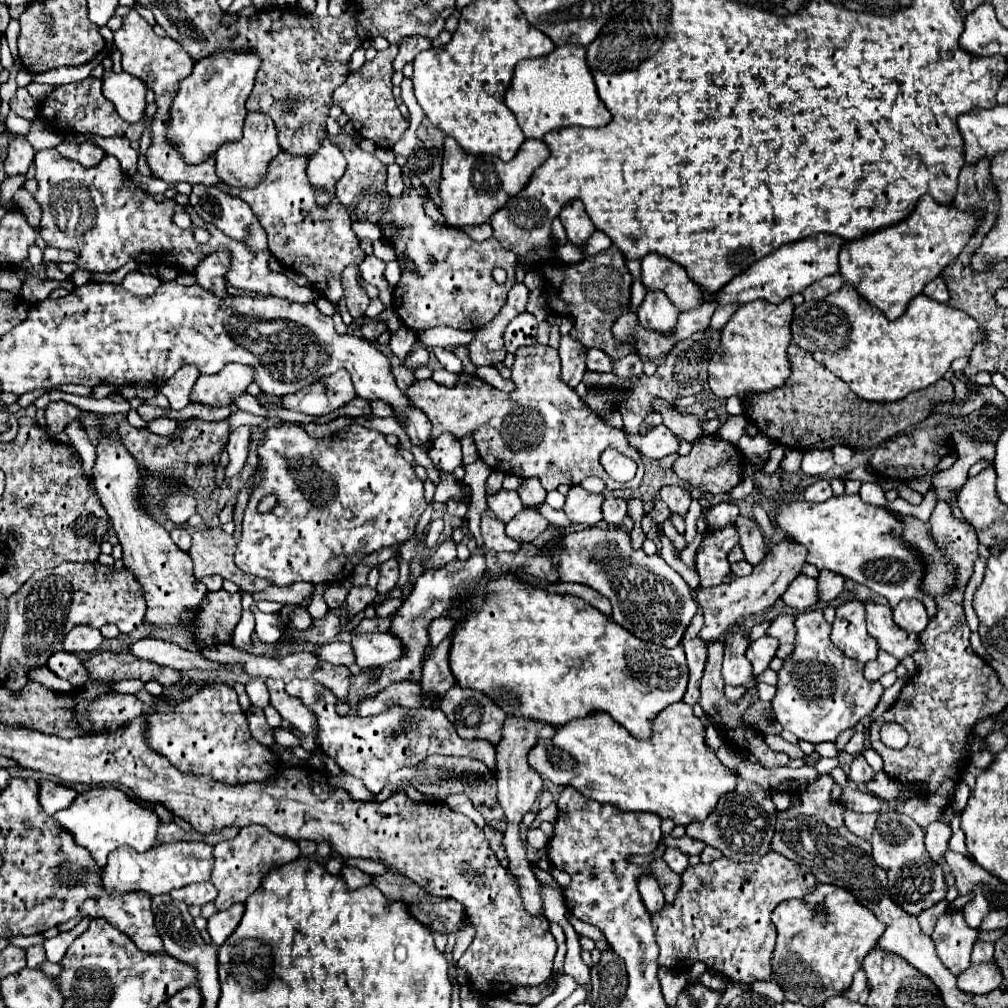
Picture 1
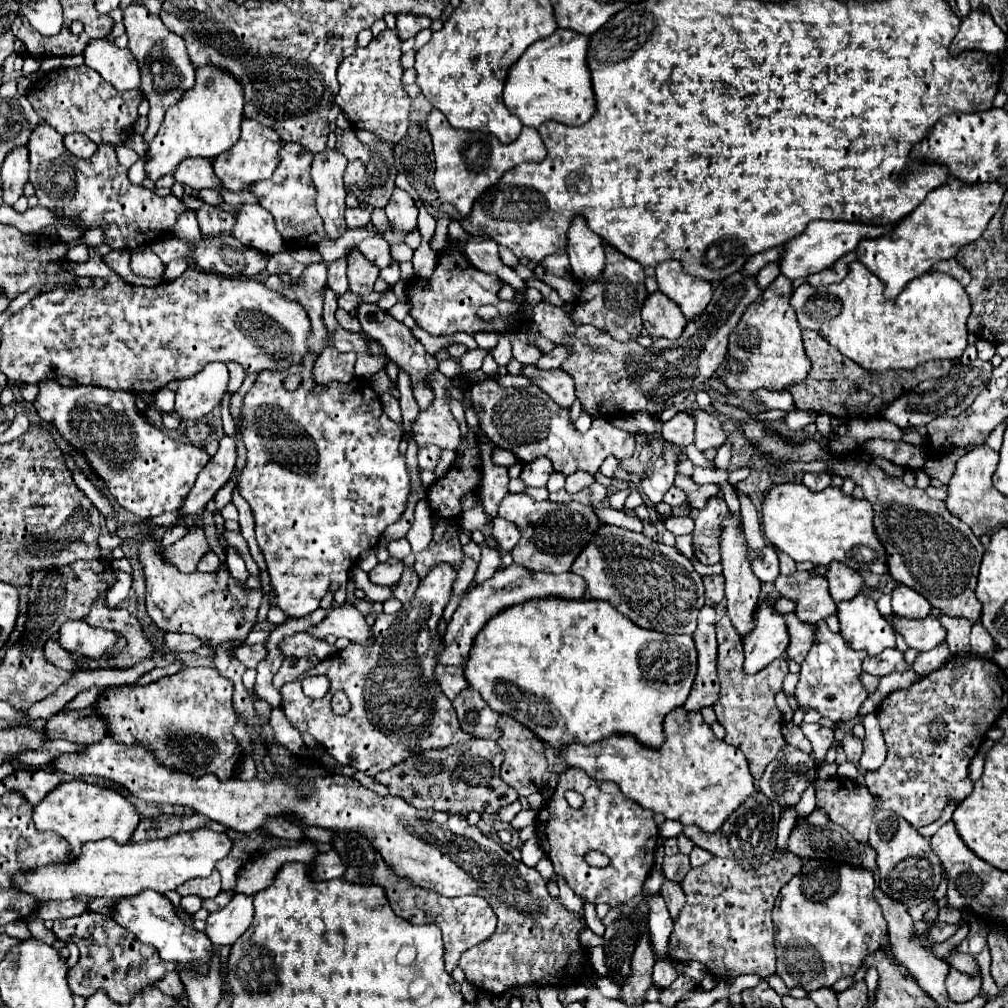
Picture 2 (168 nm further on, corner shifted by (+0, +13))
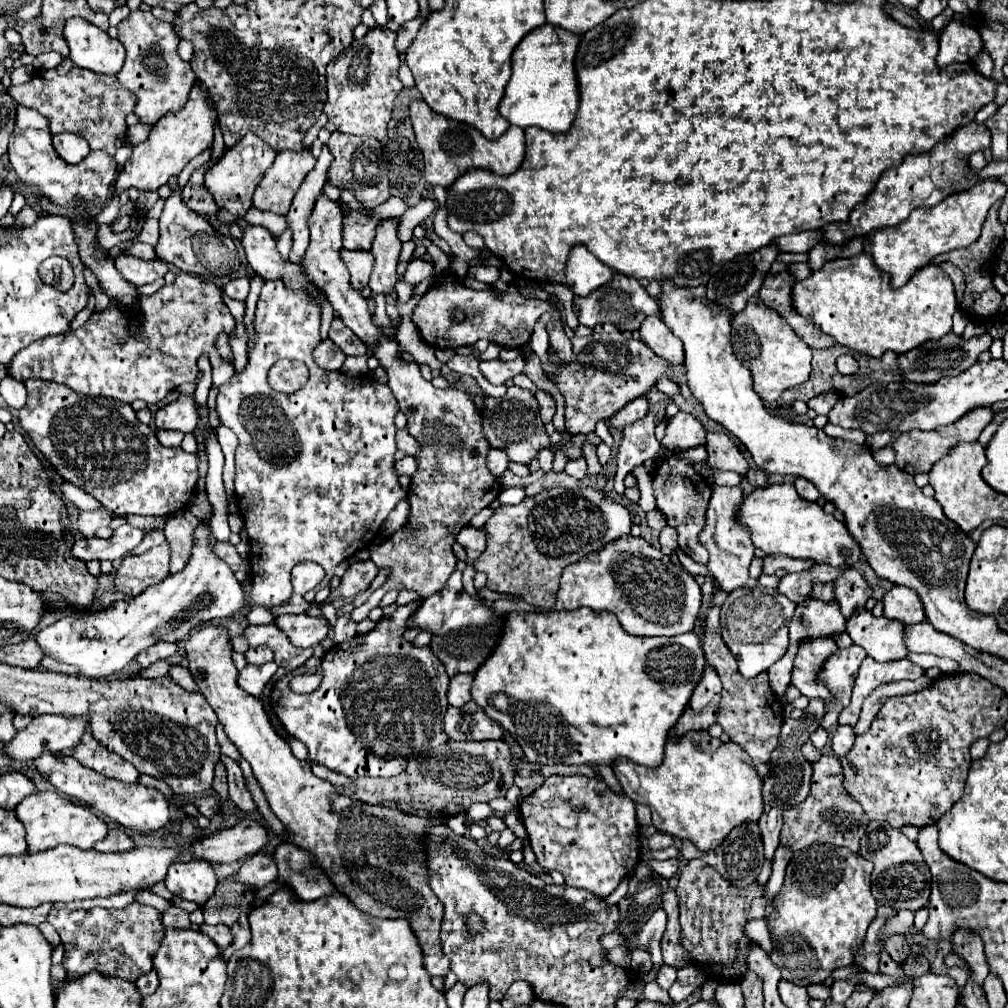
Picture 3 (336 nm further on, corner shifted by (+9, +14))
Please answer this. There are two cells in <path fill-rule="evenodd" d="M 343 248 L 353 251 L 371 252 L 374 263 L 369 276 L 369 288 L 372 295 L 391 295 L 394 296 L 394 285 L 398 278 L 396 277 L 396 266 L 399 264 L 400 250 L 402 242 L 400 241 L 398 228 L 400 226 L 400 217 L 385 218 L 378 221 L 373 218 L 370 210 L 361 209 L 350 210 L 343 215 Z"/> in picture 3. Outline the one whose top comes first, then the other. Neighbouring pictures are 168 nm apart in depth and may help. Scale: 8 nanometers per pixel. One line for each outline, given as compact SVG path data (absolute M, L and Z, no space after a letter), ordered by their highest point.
M350 210L343 215L343 248L353 251L368 252L375 237L379 221L371 215L370 210Z
M400 217L381 219L376 225L374 241L372 241L371 252L374 263L369 276L369 288L372 295L394 296L394 285L396 277L396 266L399 264L400 241L398 228Z

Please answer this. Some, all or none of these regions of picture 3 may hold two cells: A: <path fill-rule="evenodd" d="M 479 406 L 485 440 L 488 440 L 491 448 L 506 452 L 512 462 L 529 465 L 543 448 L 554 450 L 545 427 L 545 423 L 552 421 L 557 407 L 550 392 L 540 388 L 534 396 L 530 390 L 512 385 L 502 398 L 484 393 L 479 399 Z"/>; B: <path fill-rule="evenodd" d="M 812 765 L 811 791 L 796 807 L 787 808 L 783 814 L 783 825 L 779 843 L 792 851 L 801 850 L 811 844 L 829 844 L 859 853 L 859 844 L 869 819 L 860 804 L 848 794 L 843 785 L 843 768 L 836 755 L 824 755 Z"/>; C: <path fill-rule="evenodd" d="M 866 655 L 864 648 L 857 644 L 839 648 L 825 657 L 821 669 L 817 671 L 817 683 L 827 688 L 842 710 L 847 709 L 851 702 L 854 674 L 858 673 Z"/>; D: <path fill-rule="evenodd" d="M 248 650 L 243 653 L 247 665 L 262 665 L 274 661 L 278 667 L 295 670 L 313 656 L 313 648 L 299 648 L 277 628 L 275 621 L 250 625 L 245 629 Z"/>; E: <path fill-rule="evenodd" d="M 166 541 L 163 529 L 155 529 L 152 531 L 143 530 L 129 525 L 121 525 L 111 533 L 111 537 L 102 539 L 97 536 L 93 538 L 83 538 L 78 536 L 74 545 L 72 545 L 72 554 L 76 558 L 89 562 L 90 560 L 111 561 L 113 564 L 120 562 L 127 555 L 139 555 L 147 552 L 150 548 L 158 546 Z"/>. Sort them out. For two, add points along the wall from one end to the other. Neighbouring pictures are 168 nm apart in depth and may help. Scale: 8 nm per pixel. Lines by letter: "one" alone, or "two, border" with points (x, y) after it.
A: two, border (535, 396), (539, 415), (545, 422)
B: one
C: one
D: two, border (249, 647), (259, 644), (267, 646), (272, 652), (273, 660)
E: two, border (147, 531), (139, 542), (130, 553)

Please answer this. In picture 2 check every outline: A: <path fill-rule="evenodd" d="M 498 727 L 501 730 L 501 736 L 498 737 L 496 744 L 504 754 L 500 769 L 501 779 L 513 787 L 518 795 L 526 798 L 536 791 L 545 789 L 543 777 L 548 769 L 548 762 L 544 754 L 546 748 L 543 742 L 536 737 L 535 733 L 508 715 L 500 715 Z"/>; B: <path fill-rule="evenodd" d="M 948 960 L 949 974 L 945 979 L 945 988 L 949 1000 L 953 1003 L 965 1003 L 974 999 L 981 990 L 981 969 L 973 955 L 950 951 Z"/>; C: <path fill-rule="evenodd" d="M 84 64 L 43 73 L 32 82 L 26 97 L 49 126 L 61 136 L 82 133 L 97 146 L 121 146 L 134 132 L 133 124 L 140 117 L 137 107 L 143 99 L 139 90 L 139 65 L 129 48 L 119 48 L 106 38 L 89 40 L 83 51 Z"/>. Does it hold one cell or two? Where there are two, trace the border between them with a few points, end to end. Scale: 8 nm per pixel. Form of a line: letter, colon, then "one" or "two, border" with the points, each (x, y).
A: one
B: two, border (950, 967), (952, 966), (969, 975), (979, 976)
C: two, border (83, 64), (92, 68), (118, 91), (137, 88)

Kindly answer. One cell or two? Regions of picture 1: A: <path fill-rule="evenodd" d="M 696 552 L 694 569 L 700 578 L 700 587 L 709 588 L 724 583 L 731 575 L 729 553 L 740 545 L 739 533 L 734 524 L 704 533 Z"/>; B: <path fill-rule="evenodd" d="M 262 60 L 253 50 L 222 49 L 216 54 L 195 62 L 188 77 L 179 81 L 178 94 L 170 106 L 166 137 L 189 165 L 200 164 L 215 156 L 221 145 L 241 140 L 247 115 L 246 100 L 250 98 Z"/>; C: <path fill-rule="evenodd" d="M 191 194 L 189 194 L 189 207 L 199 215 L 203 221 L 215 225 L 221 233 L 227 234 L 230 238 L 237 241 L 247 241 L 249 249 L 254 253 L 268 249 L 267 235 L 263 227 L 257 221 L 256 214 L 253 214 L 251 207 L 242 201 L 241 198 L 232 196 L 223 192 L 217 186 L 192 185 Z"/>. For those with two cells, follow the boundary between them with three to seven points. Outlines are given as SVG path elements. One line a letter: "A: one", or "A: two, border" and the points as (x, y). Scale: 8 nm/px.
A: one
B: one
C: one

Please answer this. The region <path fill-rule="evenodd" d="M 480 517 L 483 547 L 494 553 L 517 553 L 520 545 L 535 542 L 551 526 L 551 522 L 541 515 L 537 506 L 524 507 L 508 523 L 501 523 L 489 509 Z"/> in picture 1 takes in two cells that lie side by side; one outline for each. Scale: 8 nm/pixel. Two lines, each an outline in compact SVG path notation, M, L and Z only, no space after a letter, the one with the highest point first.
M537 506L524 507L520 513L517 513L511 521L506 523L505 534L514 538L514 541L519 542L519 545L531 544L549 526L551 526L551 522L541 515Z
M487 509L481 516L481 538L486 551L499 553L501 551L515 552L519 549L519 542L505 534L506 523L501 523L492 511Z

